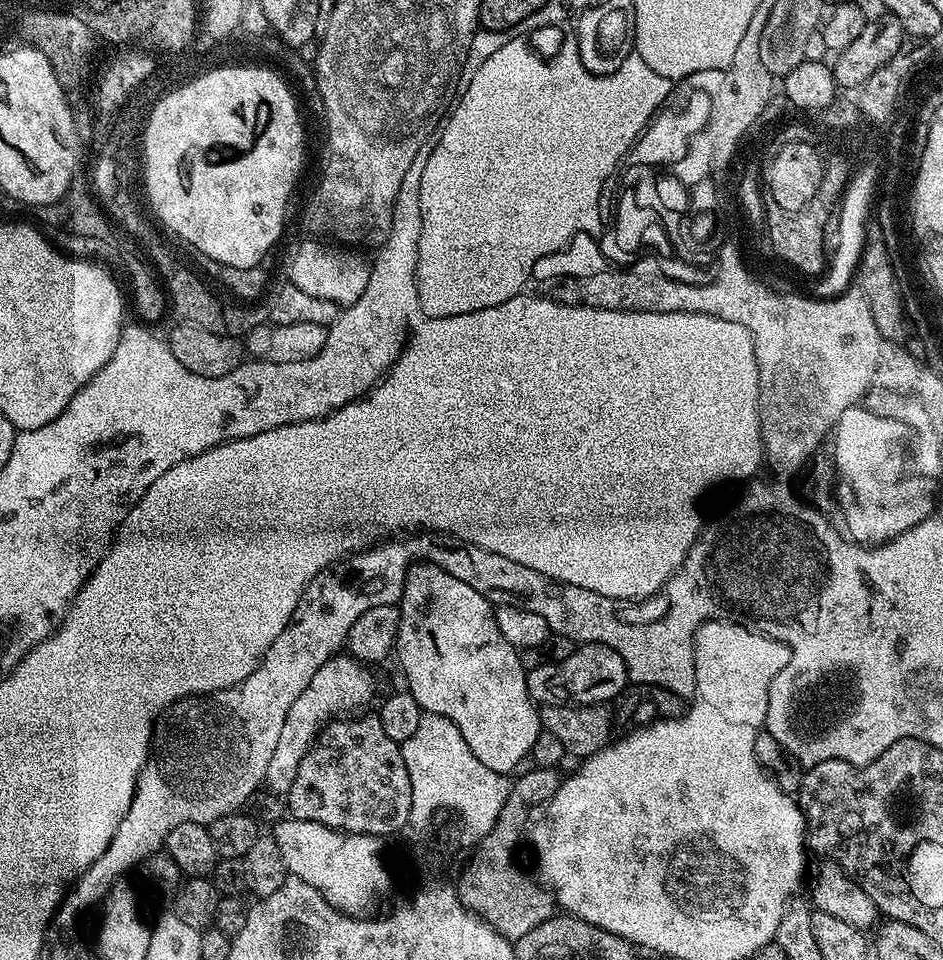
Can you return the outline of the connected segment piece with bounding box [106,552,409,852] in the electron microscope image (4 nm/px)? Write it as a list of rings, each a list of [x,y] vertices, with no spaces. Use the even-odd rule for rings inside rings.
[[[376,552],[376,556],[369,553],[368,556],[353,560],[346,572],[313,576],[292,623],[286,630],[282,630],[282,634],[278,634],[278,638],[274,638],[250,678],[232,688],[176,701],[174,712],[177,712],[177,716],[168,728],[168,737],[155,741],[140,775],[136,777],[136,790],[132,793],[128,810],[115,825],[116,832],[114,828],[106,846],[153,848],[158,852],[165,847],[174,826],[182,826],[182,822],[208,826],[226,814],[241,811],[245,807],[244,803],[262,788],[270,758],[274,758],[274,750],[278,747],[282,726],[296,708],[298,697],[305,695],[313,687],[312,679],[321,666],[345,647],[350,626],[354,626],[354,622],[358,622],[358,618],[366,614],[366,610],[387,604],[399,605],[408,569],[400,552],[388,552],[388,556],[380,556],[380,552]]]

